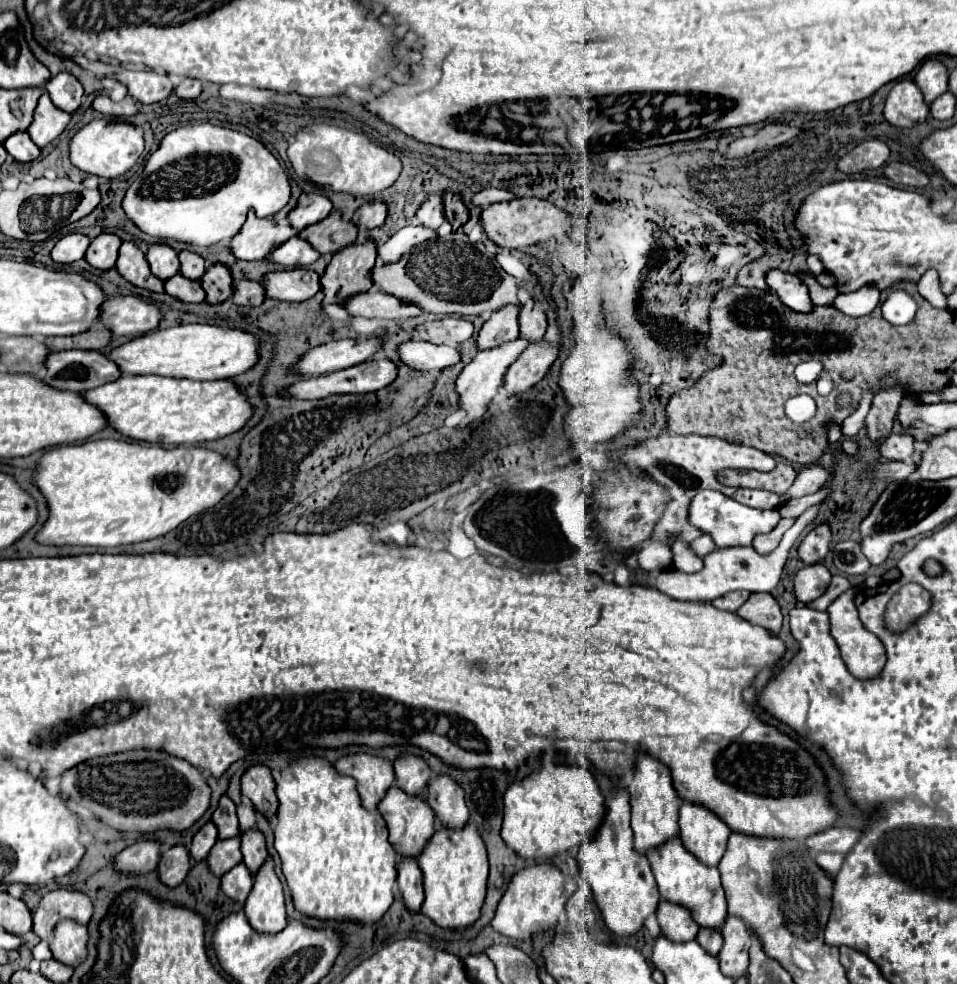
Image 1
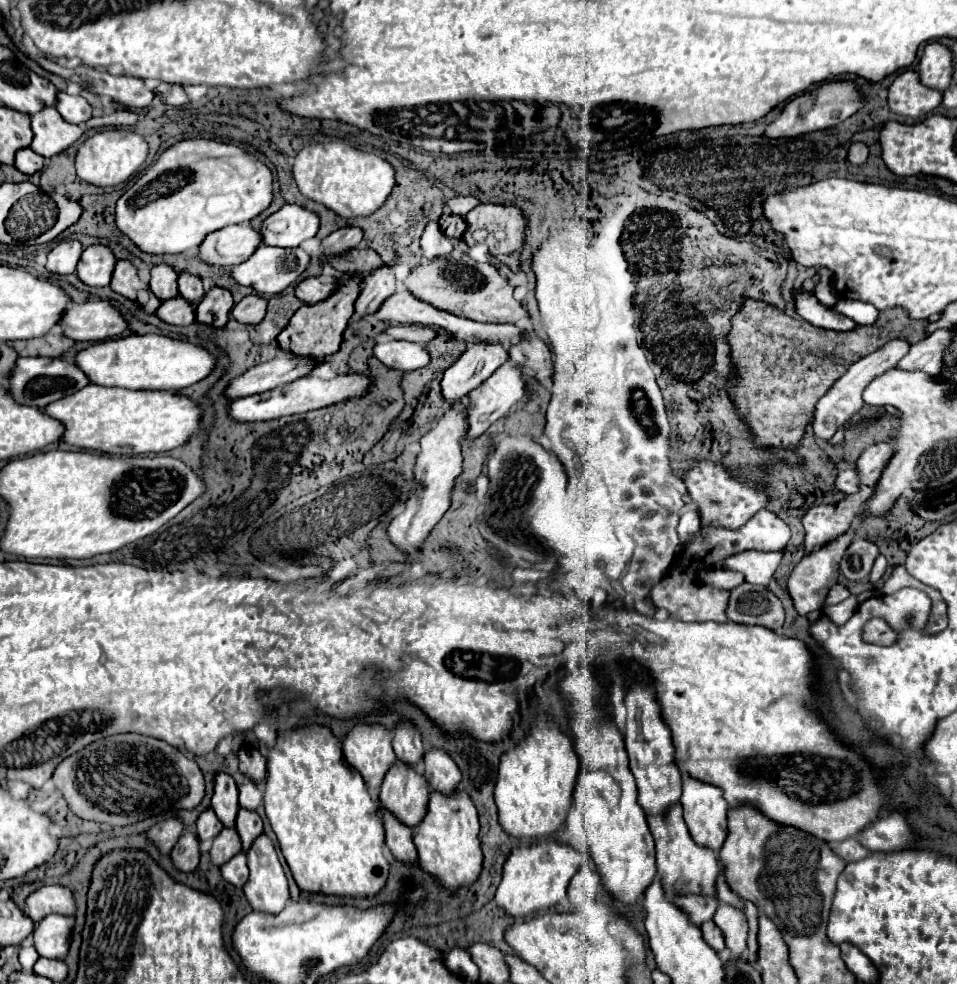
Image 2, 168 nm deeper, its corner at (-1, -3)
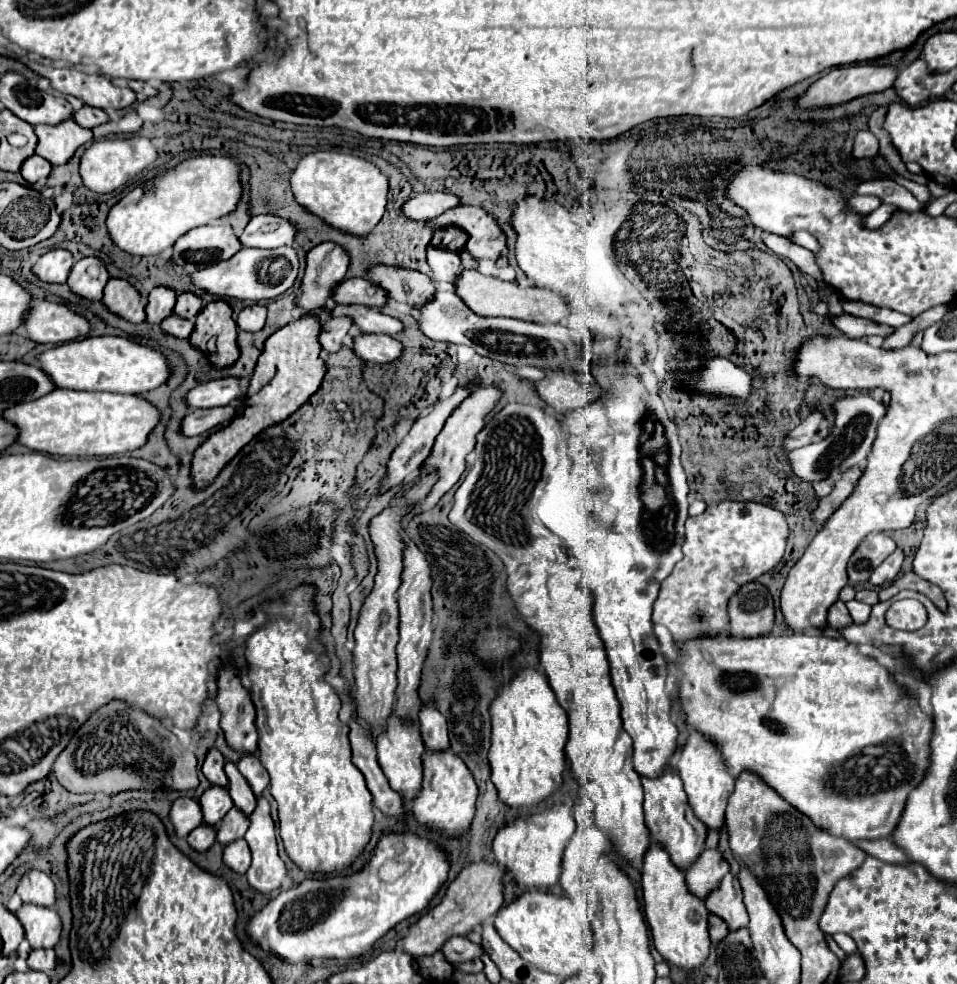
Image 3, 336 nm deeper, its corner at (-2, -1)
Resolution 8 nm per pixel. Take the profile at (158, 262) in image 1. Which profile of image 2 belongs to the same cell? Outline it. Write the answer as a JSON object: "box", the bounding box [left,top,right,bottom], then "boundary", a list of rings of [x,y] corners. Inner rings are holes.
{"box":[150,264,178,302],"boundary":[[[158,264],[152,268],[152,278],[150,278],[150,290],[152,294],[164,302],[164,300],[170,300],[170,298],[176,298],[178,296],[178,274],[166,266],[166,264]]]}

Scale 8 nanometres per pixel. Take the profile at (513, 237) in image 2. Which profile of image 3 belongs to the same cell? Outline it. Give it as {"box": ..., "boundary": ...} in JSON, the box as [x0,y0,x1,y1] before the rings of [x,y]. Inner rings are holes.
{"box":[433,206,507,260],"boundary":[[[457,206],[447,210],[445,214],[433,218],[437,228],[441,226],[459,226],[469,234],[469,242],[465,248],[473,258],[491,258],[497,260],[503,250],[507,250],[507,236],[497,226],[497,220],[481,206]]]}

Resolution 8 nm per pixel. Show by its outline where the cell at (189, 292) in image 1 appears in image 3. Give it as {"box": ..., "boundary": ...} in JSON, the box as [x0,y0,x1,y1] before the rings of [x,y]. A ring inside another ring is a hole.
{"box":[161,314,193,338],"boundary":[[[171,314],[169,318],[165,318],[165,322],[161,322],[161,328],[171,336],[187,338],[193,332],[193,322],[185,318],[177,318],[177,314]]]}

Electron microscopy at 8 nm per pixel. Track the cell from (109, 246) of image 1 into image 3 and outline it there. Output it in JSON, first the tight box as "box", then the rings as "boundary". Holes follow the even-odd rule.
{"box":[67,256,109,300],"boundary":[[[89,256],[89,258],[81,258],[79,262],[75,262],[67,284],[71,286],[75,294],[83,298],[101,300],[107,280],[109,280],[109,272],[105,268],[105,262],[95,256]]]}

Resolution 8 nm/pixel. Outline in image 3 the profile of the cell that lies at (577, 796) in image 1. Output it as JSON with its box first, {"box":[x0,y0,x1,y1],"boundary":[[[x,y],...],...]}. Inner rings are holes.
{"box":[489,670,567,808],"boundary":[[[523,670],[513,678],[503,692],[491,704],[491,718],[493,718],[493,734],[491,734],[491,748],[489,748],[489,762],[491,762],[491,778],[497,786],[499,798],[505,806],[511,808],[531,808],[545,798],[559,792],[563,786],[563,770],[565,770],[565,752],[563,746],[567,742],[567,714],[555,700],[547,678],[537,670]]]}

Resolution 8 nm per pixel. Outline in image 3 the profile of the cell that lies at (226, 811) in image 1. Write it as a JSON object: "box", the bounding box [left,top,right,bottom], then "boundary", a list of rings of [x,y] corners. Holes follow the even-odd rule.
{"box":[203,748,229,786],"boundary":[[[215,748],[209,750],[207,758],[205,758],[205,764],[203,764],[203,774],[205,778],[213,784],[213,786],[229,786],[229,778],[225,778],[225,760],[221,756],[221,752],[217,752]]]}

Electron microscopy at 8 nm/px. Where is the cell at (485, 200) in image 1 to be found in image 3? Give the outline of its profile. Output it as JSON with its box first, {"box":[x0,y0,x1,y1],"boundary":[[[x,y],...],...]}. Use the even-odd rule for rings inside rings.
{"box":[403,192,461,220],"boundary":[[[425,192],[425,194],[413,194],[411,200],[405,202],[403,212],[407,218],[413,220],[429,220],[429,218],[437,218],[437,214],[443,214],[445,210],[451,210],[453,206],[459,204],[461,200],[457,200],[457,196],[453,194]]]}

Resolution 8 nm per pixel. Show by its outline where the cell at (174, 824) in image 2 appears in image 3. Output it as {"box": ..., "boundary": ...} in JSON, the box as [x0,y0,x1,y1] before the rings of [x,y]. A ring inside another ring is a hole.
{"box":[169,798,203,838],"boundary":[[[191,798],[175,800],[169,812],[169,818],[179,838],[185,838],[193,828],[197,828],[203,822],[201,806],[197,800],[191,800]]]}

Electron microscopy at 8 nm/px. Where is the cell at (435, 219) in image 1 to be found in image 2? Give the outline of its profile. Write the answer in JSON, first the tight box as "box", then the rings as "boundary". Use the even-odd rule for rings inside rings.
{"box":[420,222,452,260],"boundary":[[[438,222],[428,224],[428,228],[424,230],[424,236],[422,236],[422,240],[420,240],[420,246],[422,246],[424,256],[426,256],[428,260],[446,258],[446,256],[450,256],[450,252],[452,252],[452,244],[450,244],[450,240],[440,232]]]}

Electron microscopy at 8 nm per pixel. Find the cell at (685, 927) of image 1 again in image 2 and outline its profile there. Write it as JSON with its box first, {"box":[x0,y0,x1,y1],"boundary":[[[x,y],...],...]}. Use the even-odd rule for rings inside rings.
{"box":[674,894,718,926],"boundary":[[[704,894],[676,896],[674,902],[690,916],[692,922],[696,922],[696,926],[700,926],[704,920],[710,920],[718,906],[718,900],[714,896],[704,896]]]}

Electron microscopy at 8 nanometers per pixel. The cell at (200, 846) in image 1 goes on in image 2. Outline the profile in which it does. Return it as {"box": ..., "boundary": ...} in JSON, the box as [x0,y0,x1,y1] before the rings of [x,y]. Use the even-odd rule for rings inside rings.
{"box":[196,808,224,842],"boundary":[[[206,808],[198,820],[196,820],[196,836],[204,842],[204,840],[212,840],[216,838],[216,834],[224,828],[224,824],[218,820],[218,816],[214,814],[212,808]]]}

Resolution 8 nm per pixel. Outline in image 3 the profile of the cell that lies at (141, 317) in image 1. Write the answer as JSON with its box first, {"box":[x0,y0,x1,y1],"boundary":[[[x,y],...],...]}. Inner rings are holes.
{"box":[25,302,91,344],"boundary":[[[37,302],[25,318],[25,334],[41,344],[65,344],[85,338],[91,332],[91,322],[57,302]]]}

